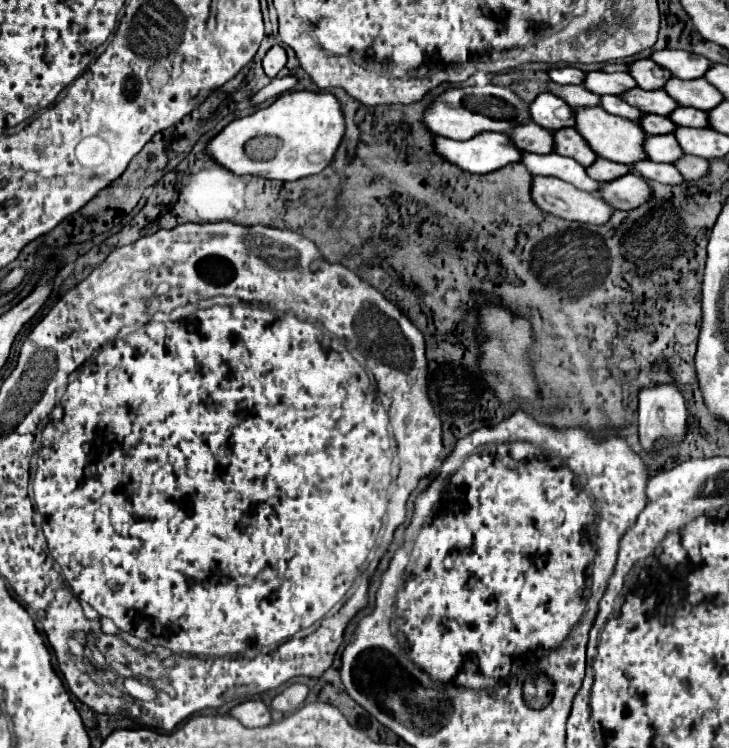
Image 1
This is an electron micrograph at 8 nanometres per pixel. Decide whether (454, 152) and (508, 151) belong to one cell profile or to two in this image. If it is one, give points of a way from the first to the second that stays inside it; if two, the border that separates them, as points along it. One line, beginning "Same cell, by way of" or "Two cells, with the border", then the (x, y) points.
Same cell, by way of (468, 146)

